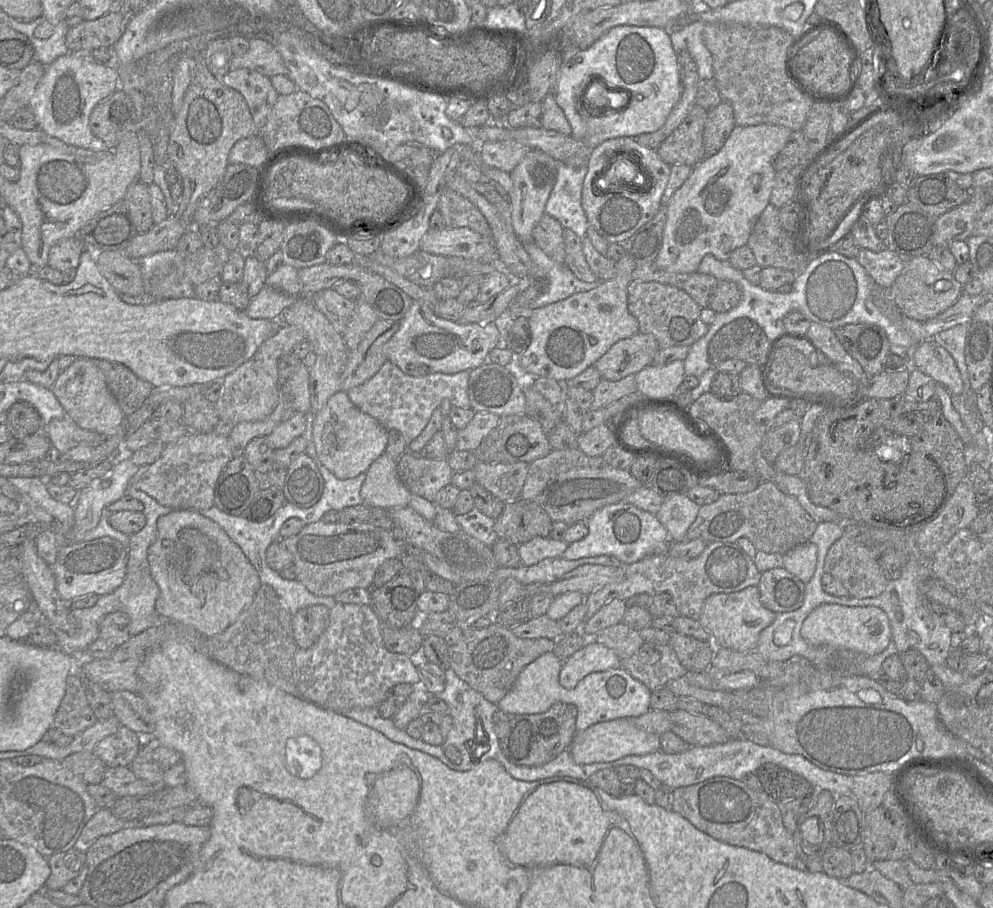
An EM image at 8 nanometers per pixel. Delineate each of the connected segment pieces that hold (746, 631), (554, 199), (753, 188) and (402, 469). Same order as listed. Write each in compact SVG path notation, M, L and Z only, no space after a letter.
M749 586L738 592L707 597L698 621L709 632L715 647L748 652L756 650L761 631L772 624L776 615L762 605L758 586Z
M558 163L557 179L545 205L545 213L554 217L563 228L576 233L582 240L586 237L588 221L581 205L582 187L588 166L573 168L565 163Z
M735 126L723 147L693 167L691 175L667 204L661 249L654 264L674 273L694 273L706 255L720 261L747 244L754 224L770 204L776 170L773 161L792 131L784 126Z
M406 451L397 460L397 473L411 494L434 503L438 492L451 483L454 472L447 459L434 460Z

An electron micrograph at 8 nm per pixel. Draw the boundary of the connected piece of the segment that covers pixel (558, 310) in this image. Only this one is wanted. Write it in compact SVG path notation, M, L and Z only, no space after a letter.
M624 254L615 263L615 276L612 279L601 281L598 287L589 291L578 292L555 303L529 310L530 345L521 356L516 356L518 375L525 381L532 377L547 377L566 382L592 366L617 341L639 333L638 321L629 312L627 302L627 289L635 268L632 259Z

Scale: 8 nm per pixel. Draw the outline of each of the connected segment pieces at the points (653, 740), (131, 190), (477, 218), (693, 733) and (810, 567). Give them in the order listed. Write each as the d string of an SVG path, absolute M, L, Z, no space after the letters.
M618 718L596 723L575 734L569 746L573 760L578 764L612 762L628 755L646 755L659 751L660 735L651 734L637 728L627 718Z
M137 180L128 187L123 198L138 234L154 225L148 186Z
M448 187L441 193L438 210L443 216L446 227L466 227L485 238L492 237L492 231L478 208Z
M678 709L670 712L670 721L670 731L690 746L723 744L731 739L718 723L704 714L693 715L685 710Z
M808 541L783 554L783 567L807 583L812 578L817 563L817 546Z

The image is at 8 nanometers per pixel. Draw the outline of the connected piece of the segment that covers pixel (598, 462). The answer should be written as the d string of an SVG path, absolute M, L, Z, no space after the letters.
M579 448L551 450L547 456L529 463L528 474L520 498L540 505L552 522L561 521L571 525L576 522L586 522L595 511L606 505L625 502L630 494L642 486L643 484L629 470L610 466L602 456L587 456Z

